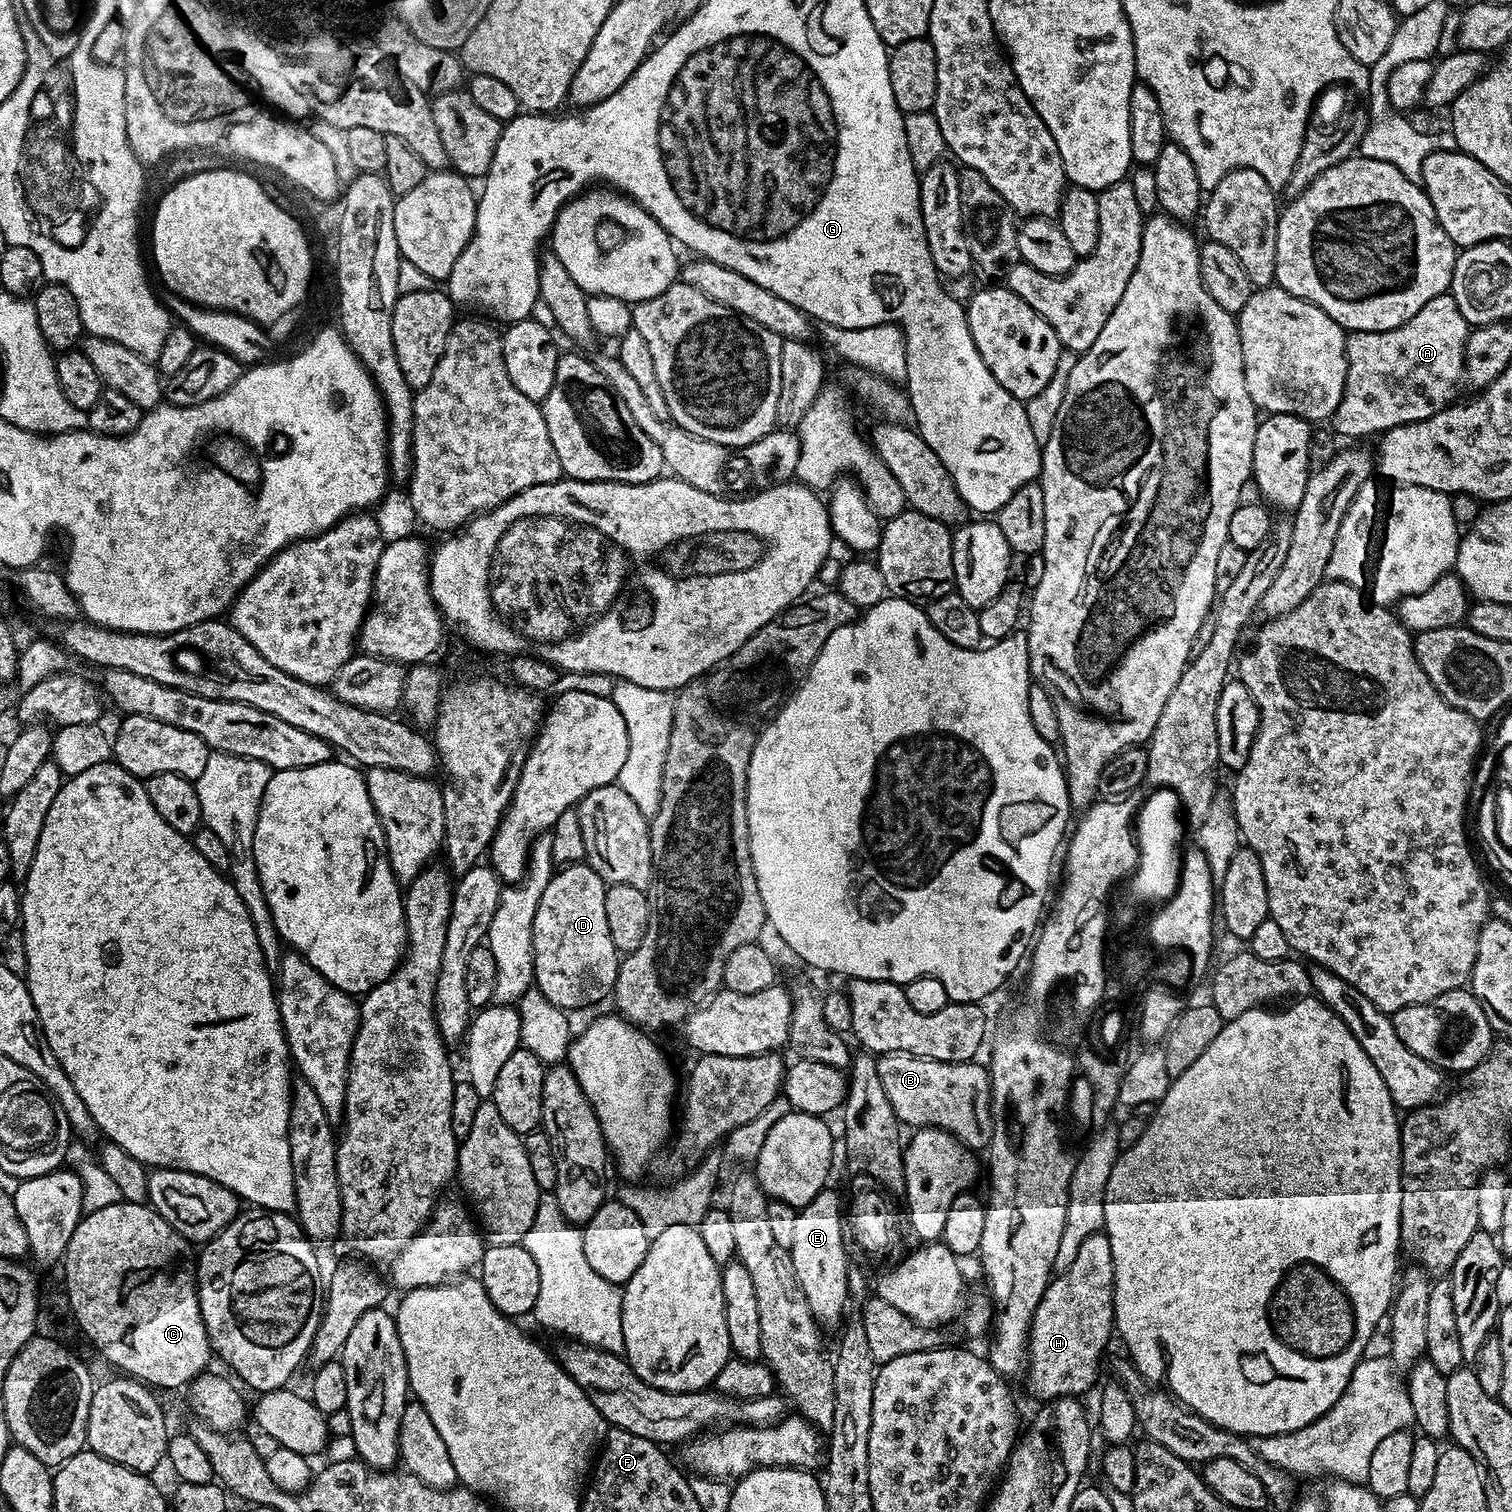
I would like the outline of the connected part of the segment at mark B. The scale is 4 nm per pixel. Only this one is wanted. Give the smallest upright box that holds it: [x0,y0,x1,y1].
[876,1052,992,1149]

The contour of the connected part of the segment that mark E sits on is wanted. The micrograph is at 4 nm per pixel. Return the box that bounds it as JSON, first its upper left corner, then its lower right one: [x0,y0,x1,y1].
[790,1186,850,1326]

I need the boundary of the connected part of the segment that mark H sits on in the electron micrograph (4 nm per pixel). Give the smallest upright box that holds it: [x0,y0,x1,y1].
[1026,1231,1114,1402]

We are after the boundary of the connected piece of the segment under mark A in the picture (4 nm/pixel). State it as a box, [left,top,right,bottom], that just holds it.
[1330,294,1470,437]

